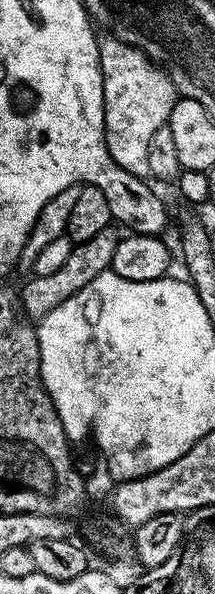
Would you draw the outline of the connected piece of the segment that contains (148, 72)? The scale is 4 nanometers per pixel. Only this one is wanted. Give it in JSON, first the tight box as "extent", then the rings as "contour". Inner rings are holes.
{"extent":[99,35,178,177],"contour":[[[108,35],[99,42],[100,46],[100,70],[102,71],[102,91],[104,92],[104,138],[108,153],[126,171],[130,171],[136,177],[148,177],[150,171],[149,148],[150,139],[158,127],[168,124],[168,116],[178,99],[174,83],[168,74],[160,68],[156,62],[145,55],[141,49],[127,45],[117,37]]]}

